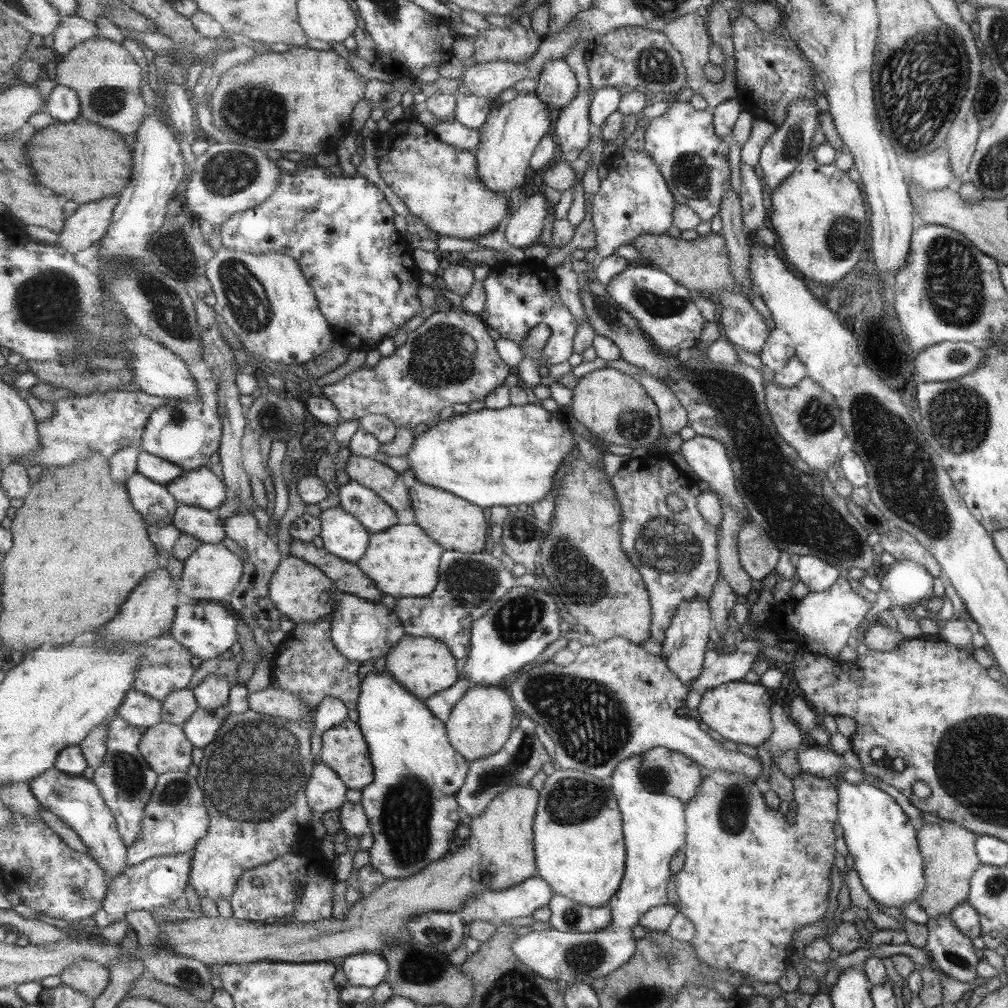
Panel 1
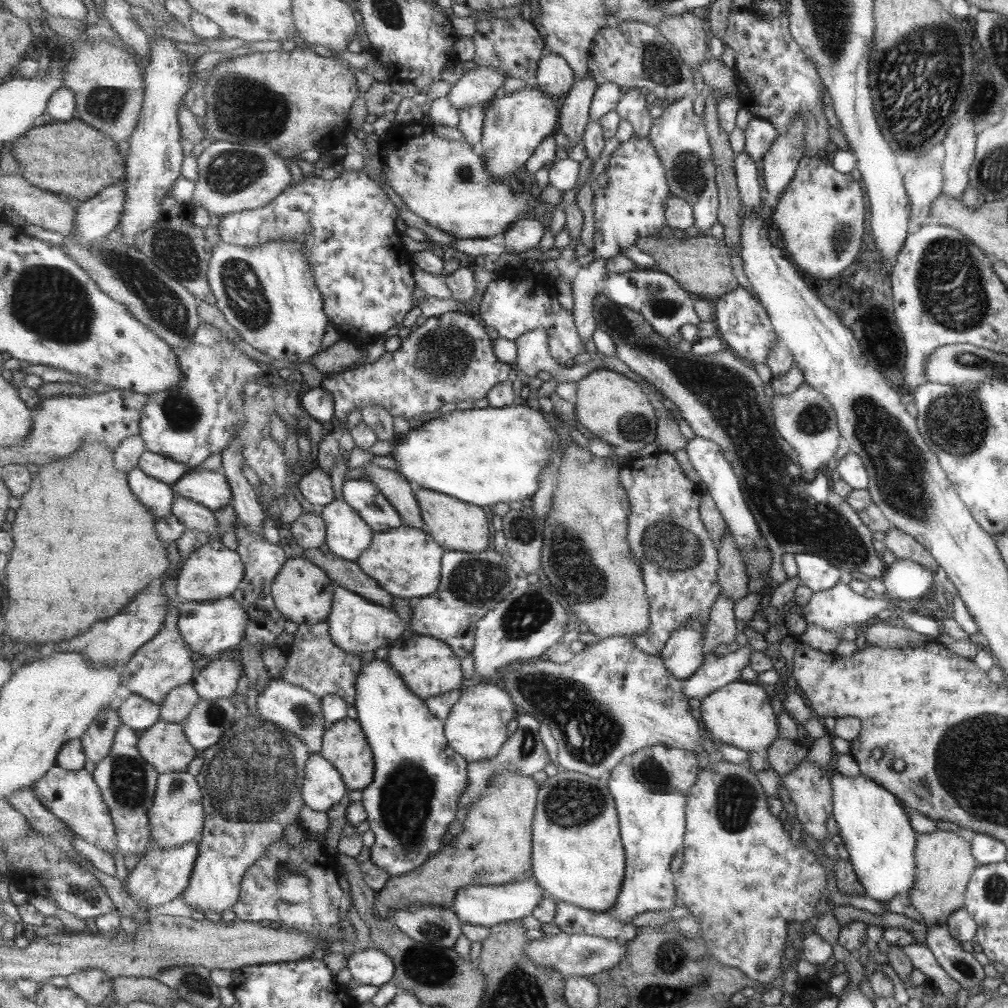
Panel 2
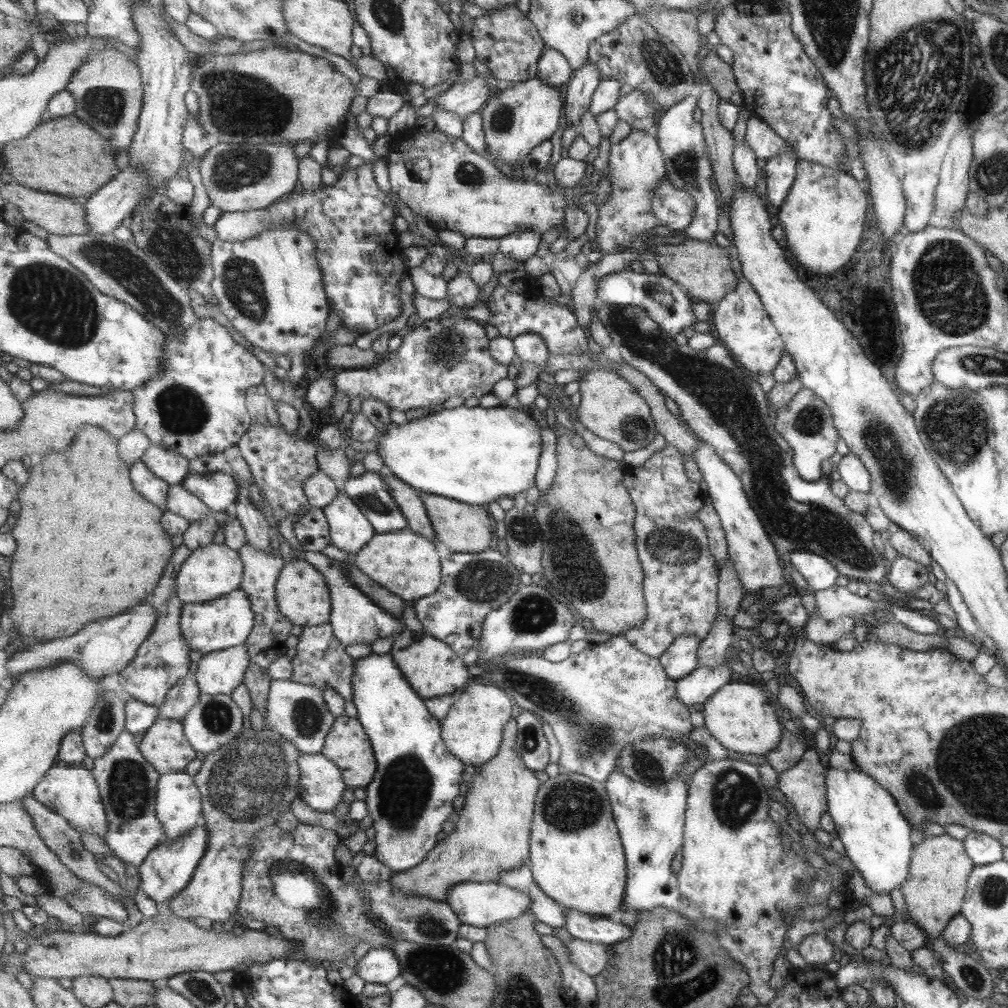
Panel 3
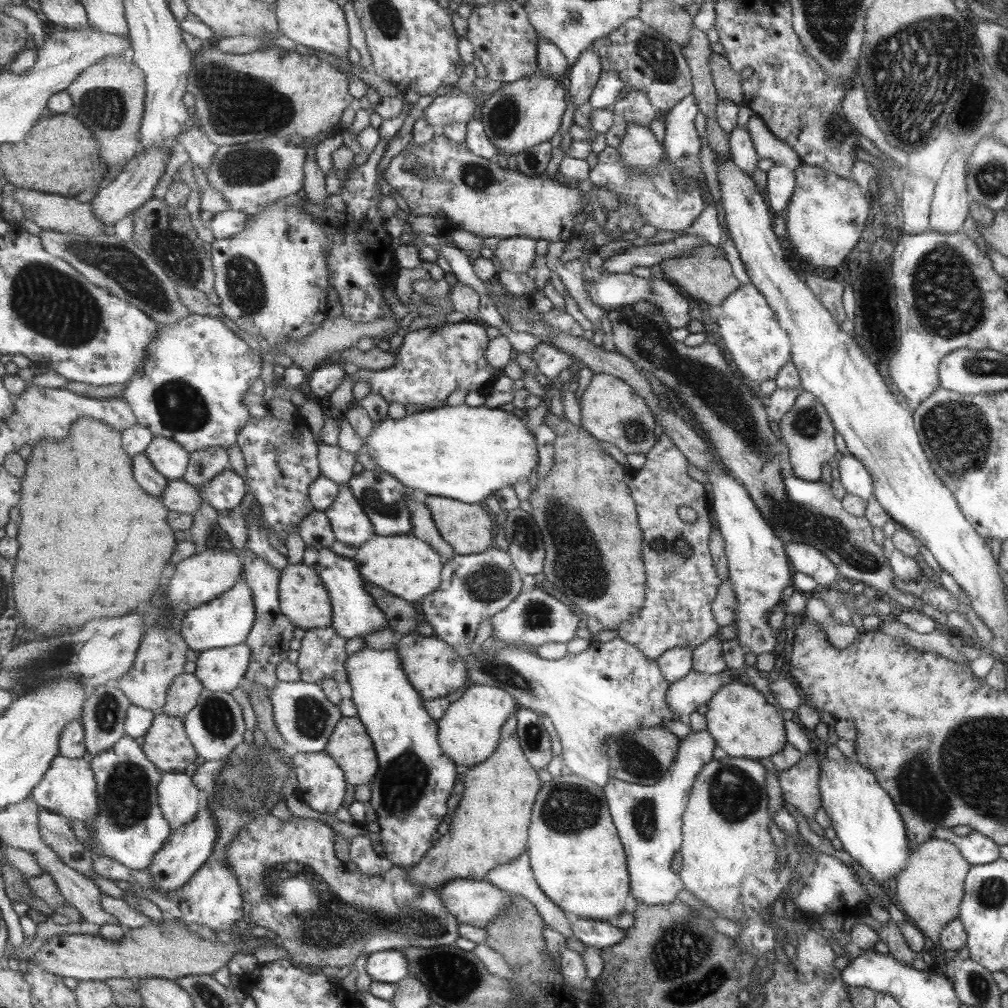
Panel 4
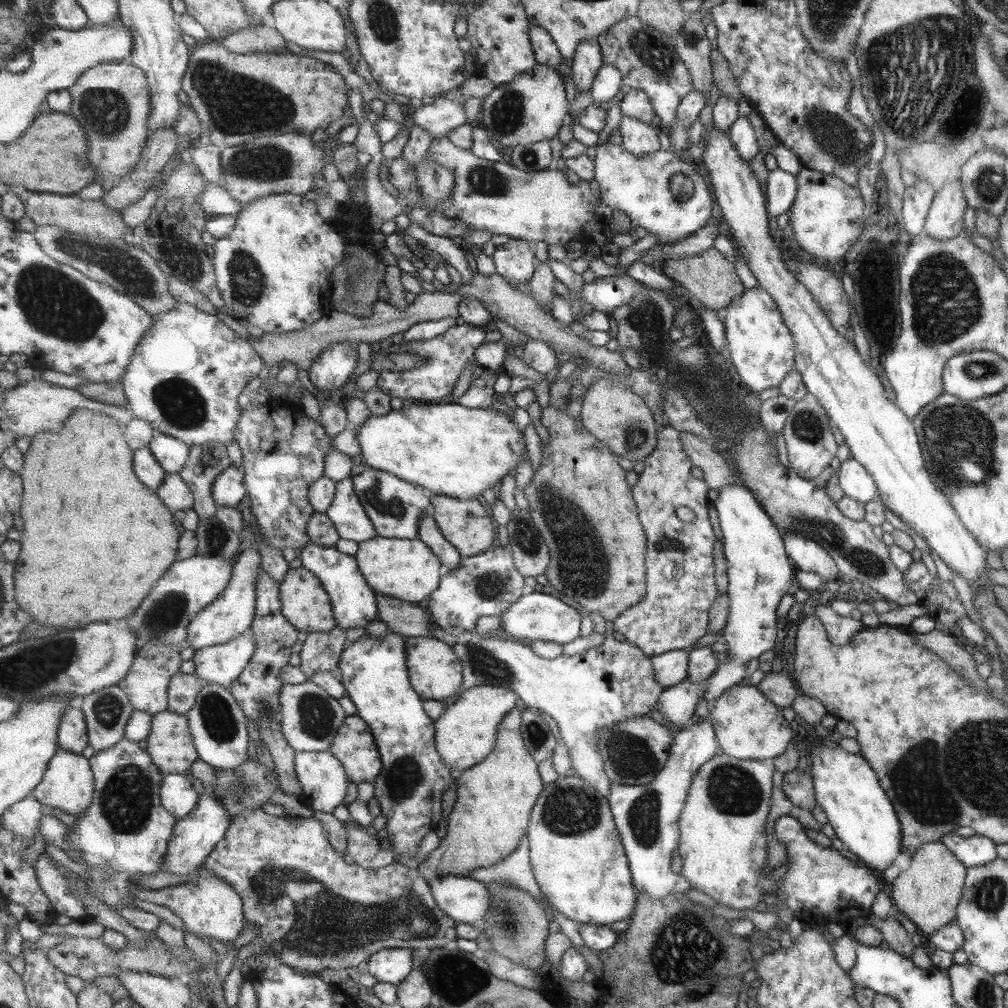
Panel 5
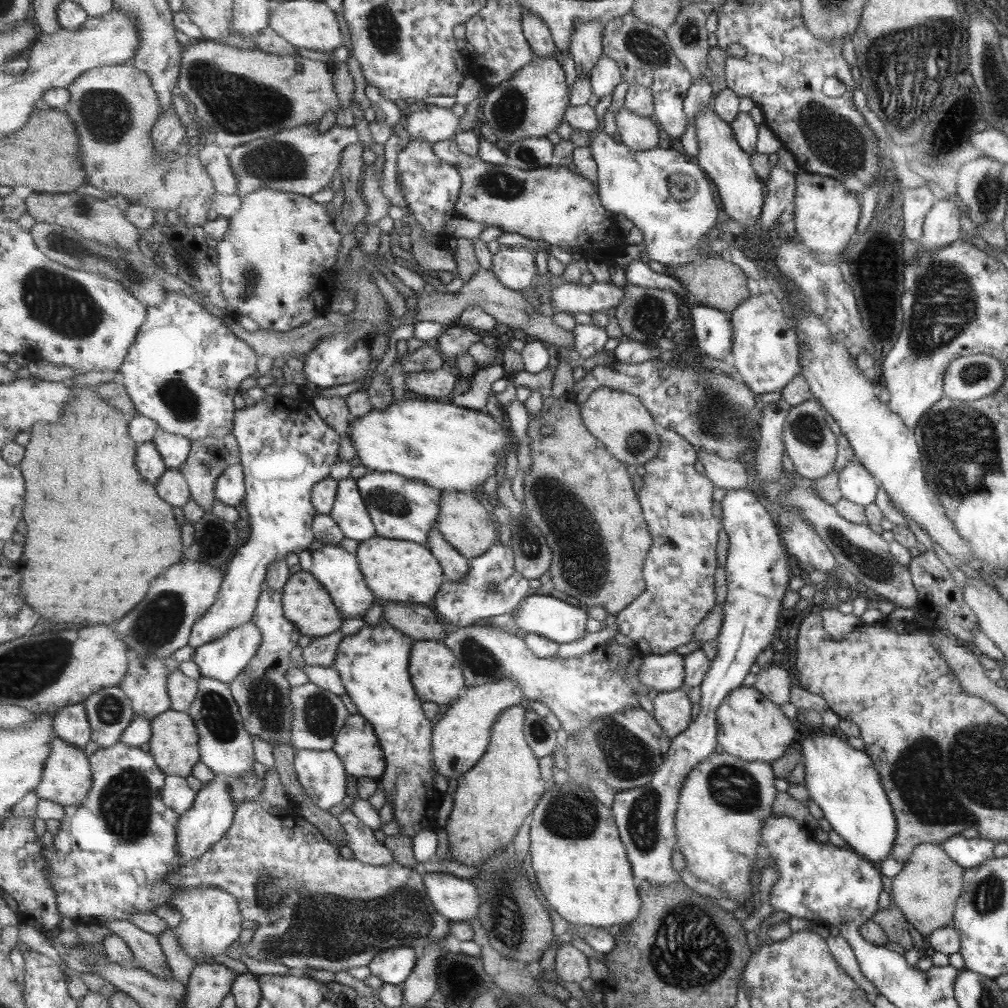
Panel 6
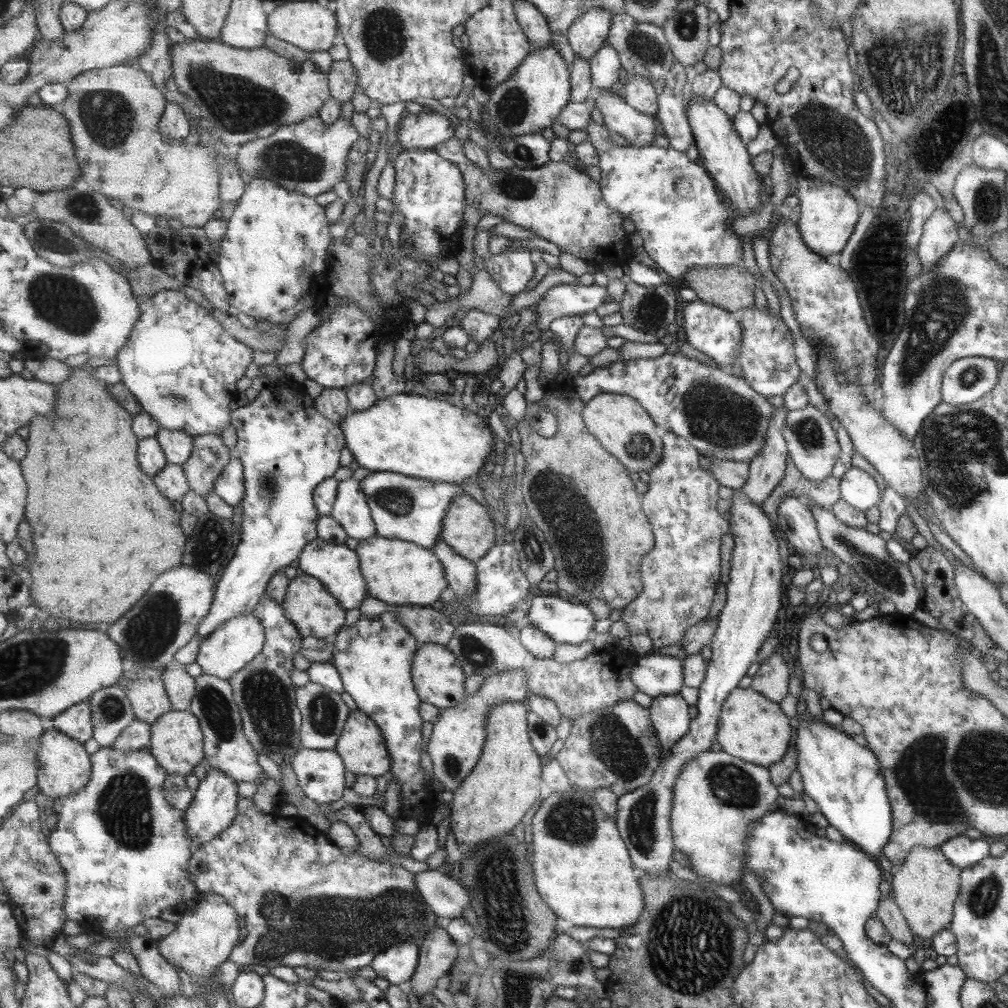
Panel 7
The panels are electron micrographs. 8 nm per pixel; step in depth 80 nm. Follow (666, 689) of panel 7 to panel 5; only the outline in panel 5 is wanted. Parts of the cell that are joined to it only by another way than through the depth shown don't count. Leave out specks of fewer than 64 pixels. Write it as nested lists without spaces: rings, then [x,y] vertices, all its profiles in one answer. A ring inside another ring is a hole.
[[[688,649],[665,652],[652,659],[657,680],[665,688],[681,684],[690,676],[690,651]]]

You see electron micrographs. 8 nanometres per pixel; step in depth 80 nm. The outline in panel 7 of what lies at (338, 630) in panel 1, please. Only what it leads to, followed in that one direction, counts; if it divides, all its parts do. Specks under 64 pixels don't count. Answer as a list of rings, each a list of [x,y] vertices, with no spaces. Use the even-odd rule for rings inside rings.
[[[317,537],[304,548],[298,564],[299,571],[318,578],[346,610],[359,608],[367,600],[367,581],[361,574],[360,556],[356,550],[351,550],[345,543],[331,544]]]

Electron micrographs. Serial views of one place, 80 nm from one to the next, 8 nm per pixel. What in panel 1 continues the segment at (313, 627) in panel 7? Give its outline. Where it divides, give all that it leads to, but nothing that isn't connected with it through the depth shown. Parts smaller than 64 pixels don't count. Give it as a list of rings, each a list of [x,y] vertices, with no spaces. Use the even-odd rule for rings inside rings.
[[[288,556],[281,561],[270,580],[270,598],[282,614],[296,625],[317,623],[329,613],[333,613],[338,604],[338,596],[337,585],[323,570],[296,556]]]

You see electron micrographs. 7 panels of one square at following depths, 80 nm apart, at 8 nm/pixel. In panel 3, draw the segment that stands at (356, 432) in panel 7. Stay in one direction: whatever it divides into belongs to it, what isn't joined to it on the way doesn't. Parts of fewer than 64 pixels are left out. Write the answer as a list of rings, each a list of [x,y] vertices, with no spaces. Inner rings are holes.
[[[511,404],[483,408],[480,405],[461,405],[453,409],[442,409],[433,416],[423,416],[421,420],[407,421],[404,425],[393,423],[387,432],[380,434],[377,453],[384,462],[384,470],[401,477],[417,491],[446,496],[465,504],[491,504],[505,496],[513,497],[519,492],[536,486],[536,476],[540,467],[540,456],[544,448],[544,436],[540,431],[542,417],[531,408]]]

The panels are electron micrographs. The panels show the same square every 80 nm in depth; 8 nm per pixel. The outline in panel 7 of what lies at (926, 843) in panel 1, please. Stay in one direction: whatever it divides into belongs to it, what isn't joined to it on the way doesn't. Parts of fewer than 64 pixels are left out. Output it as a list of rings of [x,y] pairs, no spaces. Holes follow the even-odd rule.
[[[913,847],[899,871],[891,877],[889,893],[914,937],[927,944],[935,932],[949,929],[953,907],[960,894],[960,869],[949,862],[938,847]]]

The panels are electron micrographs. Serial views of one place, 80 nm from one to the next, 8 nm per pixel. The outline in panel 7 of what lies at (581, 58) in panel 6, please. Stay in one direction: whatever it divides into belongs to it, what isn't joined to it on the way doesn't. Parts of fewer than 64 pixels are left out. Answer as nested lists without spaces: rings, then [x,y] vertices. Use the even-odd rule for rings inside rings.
[[[594,6],[585,16],[573,23],[567,39],[575,56],[590,61],[606,45],[612,18],[606,8]]]

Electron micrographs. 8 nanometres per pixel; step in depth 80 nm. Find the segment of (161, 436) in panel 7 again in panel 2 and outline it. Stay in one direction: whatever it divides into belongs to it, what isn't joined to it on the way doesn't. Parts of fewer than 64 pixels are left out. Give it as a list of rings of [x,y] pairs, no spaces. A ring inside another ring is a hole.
[[[146,451],[141,456],[139,467],[143,468],[149,476],[156,477],[157,480],[162,480],[170,485],[174,485],[191,471],[186,464],[151,451]]]

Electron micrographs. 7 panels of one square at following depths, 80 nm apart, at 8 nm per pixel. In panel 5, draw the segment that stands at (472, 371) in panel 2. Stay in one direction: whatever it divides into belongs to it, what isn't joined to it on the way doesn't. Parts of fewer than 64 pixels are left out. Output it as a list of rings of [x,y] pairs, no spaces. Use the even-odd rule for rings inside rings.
[[[461,322],[437,338],[413,340],[404,345],[404,351],[411,355],[417,355],[421,359],[427,359],[427,364],[409,369],[407,372],[380,371],[377,386],[392,398],[403,400],[413,398],[413,400],[421,400],[425,404],[435,404],[429,400],[443,400],[447,396],[451,397],[451,392],[455,390],[455,386],[467,366],[472,366],[475,379],[485,375],[486,368],[477,362],[477,349],[487,343],[487,334],[488,329],[486,328]]]

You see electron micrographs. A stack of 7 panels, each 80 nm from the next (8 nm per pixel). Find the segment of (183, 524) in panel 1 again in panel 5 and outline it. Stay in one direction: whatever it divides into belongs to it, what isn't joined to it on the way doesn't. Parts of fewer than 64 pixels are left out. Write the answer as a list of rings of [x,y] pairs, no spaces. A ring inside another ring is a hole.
[[[167,473],[164,486],[156,493],[171,510],[191,510],[196,504],[193,489],[180,474]]]

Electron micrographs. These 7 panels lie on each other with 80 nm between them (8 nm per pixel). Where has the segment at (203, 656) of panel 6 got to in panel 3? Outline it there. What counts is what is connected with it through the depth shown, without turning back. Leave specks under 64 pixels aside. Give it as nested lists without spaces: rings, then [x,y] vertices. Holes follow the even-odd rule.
[[[246,645],[205,654],[194,669],[202,694],[231,696],[235,688],[245,683],[251,657]]]

